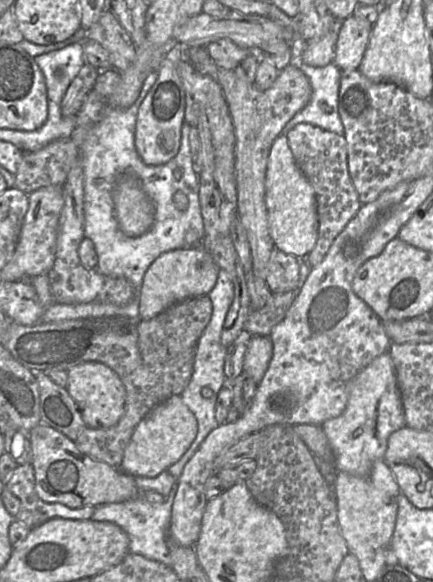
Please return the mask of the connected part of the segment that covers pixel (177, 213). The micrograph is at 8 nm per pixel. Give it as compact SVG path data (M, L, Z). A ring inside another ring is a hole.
M151 72L146 77L137 100L130 107L122 109L107 105L103 117L89 130L79 152L79 158L84 173L84 237L90 239L94 245L96 254L98 256L96 270L106 276L121 277L128 280L135 289L135 297L125 306L117 306L112 303L103 301L92 301L89 303L79 304L53 303L46 309L39 322L56 322L72 319L109 317L115 315L127 316L137 319L139 314L137 294L141 288L144 275L153 261L155 261L164 252L174 249L203 247L204 225L199 197L200 180L195 171L195 167L192 161L192 154L190 151L189 135L191 126L187 122L183 123L181 129L181 143L178 153L174 158L163 165L146 165L136 151L135 128L138 109L157 79L157 72ZM124 176L135 177L155 206L154 225L149 231L138 237L130 237L124 234L119 227L116 216L114 191ZM177 192L182 192L188 197L189 203L186 210L179 210L174 205L173 196ZM188 231L195 231L198 234L198 241L194 242L190 246L186 246L185 243L185 235Z

